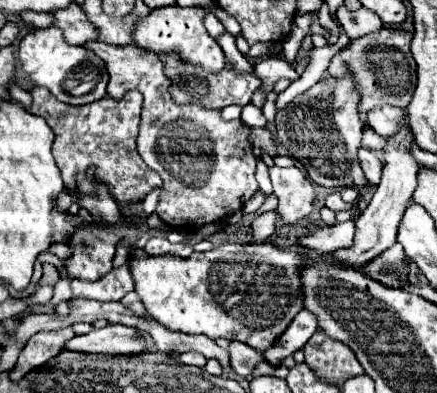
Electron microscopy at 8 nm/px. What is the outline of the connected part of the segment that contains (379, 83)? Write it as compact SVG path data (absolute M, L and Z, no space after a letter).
M382 27L380 31L368 33L348 45L350 49L350 61L344 61L344 69L348 65L348 71L354 79L354 87L360 93L358 111L368 113L370 109L382 107L382 105L394 105L394 107L408 107L412 97L412 55L404 53L410 51L412 33L392 27Z

